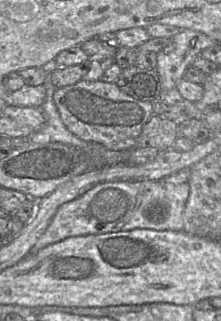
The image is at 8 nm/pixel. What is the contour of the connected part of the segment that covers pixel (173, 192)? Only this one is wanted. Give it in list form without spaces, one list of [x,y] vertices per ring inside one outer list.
[[[163,180],[115,181],[99,183],[77,198],[58,207],[44,233],[30,250],[36,254],[44,247],[69,237],[96,235],[137,228],[183,231],[183,213],[189,184],[173,185]]]

